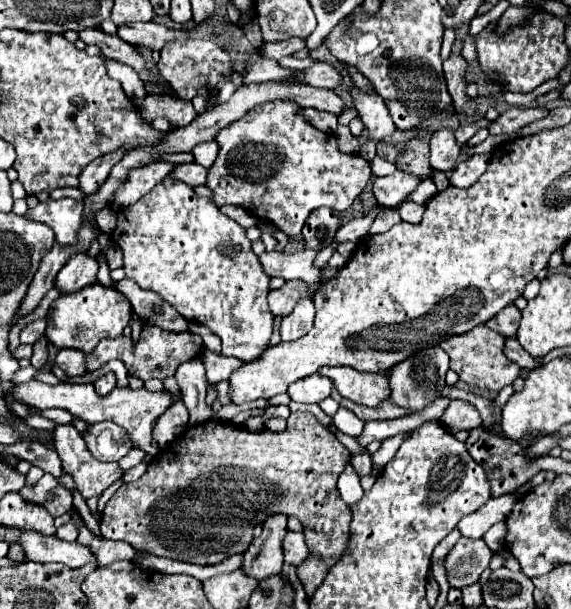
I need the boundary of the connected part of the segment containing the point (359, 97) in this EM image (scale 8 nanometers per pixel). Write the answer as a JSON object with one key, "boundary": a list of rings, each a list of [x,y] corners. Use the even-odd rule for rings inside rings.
{"boundary":[[[350,87],[348,93],[354,101],[354,107],[356,107],[360,119],[364,121],[364,125],[370,133],[370,141],[360,147],[360,155],[370,161],[376,155],[374,145],[380,139],[392,135],[396,127],[392,123],[392,117],[388,113],[388,107],[386,107],[384,99],[376,91],[360,91],[358,87]]]}

